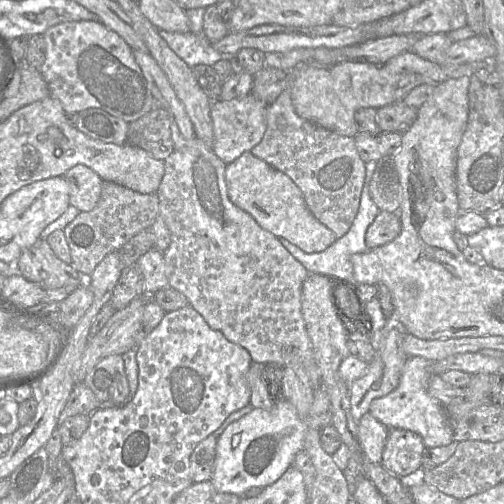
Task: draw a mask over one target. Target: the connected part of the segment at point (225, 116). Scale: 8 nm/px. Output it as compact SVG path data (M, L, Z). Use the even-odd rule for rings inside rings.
M252 93L243 98L228 101L212 100L211 119L213 122L214 142L212 150L227 165L244 152L251 152L258 145L266 131L267 106Z

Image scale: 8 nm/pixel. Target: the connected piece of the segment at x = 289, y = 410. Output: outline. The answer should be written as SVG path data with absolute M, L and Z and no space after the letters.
M324 389L314 392L309 420L301 417L283 397L274 400L270 409L254 408L232 422L217 440L213 474L210 479L220 493L244 497L252 487L265 488L276 482L292 466L296 454L303 450L308 424L317 429L331 423L329 396Z

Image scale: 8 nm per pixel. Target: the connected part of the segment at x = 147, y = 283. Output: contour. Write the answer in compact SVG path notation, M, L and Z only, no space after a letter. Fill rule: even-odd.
M151 248L138 259L137 265L144 277L144 294L148 295L149 299L159 290L169 286L164 254L161 251Z

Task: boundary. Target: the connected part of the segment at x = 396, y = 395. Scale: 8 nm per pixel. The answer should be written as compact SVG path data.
M415 356L407 358L398 385L388 394L372 400L368 412L390 429L404 429L421 436L426 448L446 446L453 441L453 423L445 406L428 392L428 381L433 374L432 362Z

